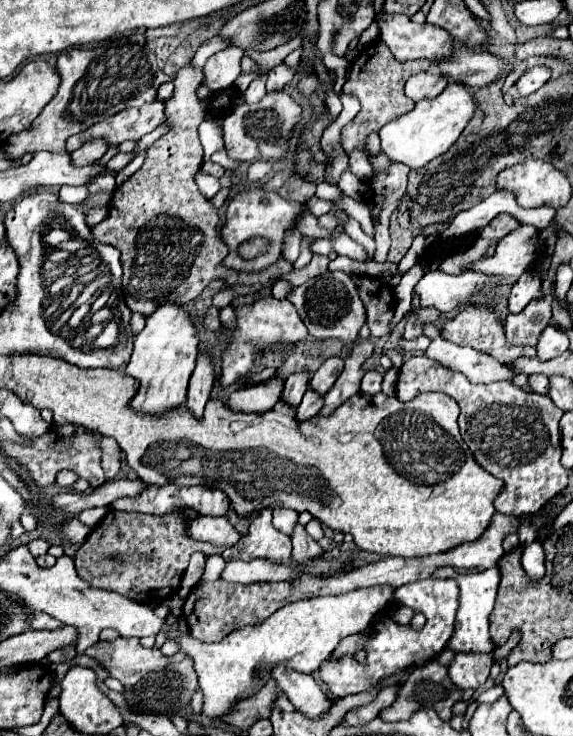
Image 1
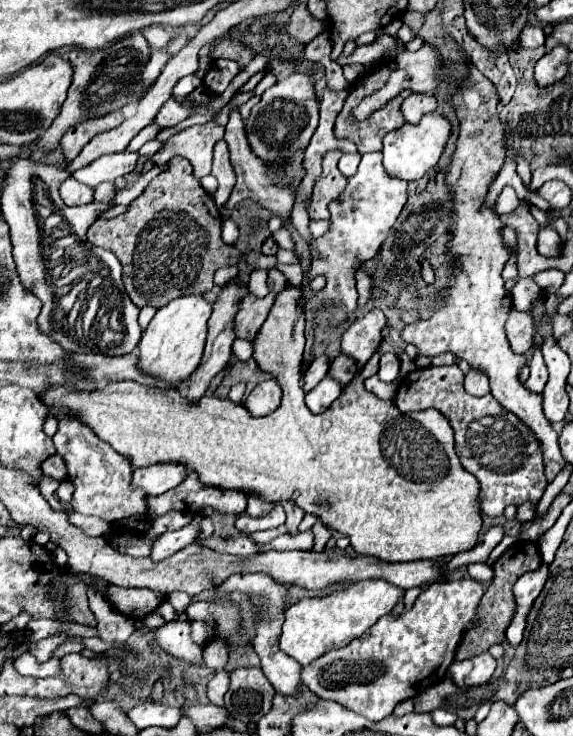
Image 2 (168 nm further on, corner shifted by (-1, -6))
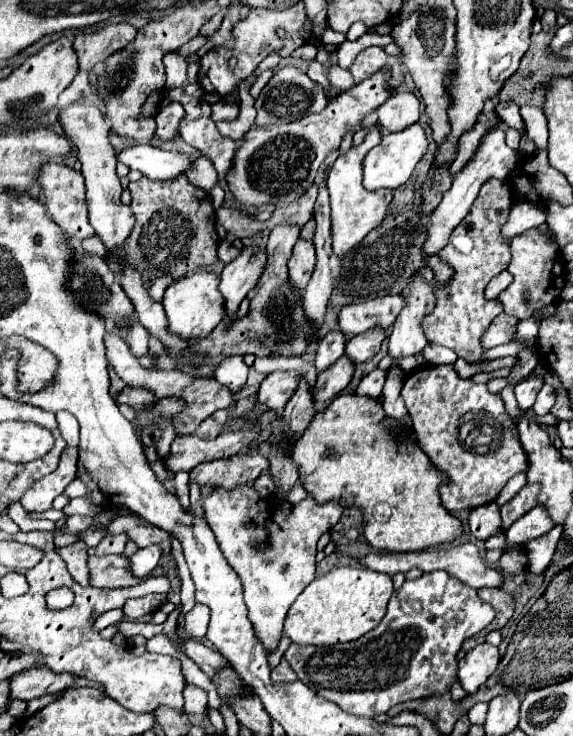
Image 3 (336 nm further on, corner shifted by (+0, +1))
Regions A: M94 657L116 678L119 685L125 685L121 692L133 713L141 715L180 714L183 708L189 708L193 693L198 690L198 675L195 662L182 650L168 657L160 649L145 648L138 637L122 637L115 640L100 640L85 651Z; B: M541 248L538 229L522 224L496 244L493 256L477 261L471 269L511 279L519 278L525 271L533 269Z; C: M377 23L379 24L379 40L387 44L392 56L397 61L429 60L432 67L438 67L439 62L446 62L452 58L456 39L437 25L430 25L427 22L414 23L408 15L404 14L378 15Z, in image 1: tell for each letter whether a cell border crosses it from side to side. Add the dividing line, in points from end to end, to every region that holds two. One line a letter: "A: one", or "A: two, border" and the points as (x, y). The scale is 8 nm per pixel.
A: one
B: one
C: one

